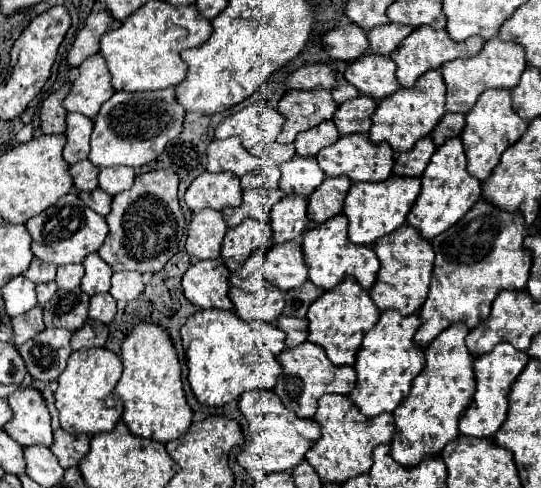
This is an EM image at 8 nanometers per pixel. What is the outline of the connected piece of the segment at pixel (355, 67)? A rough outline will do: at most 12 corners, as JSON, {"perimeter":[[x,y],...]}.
{"perimeter":[[364,54],[344,78],[380,102],[400,88],[390,56]]}

